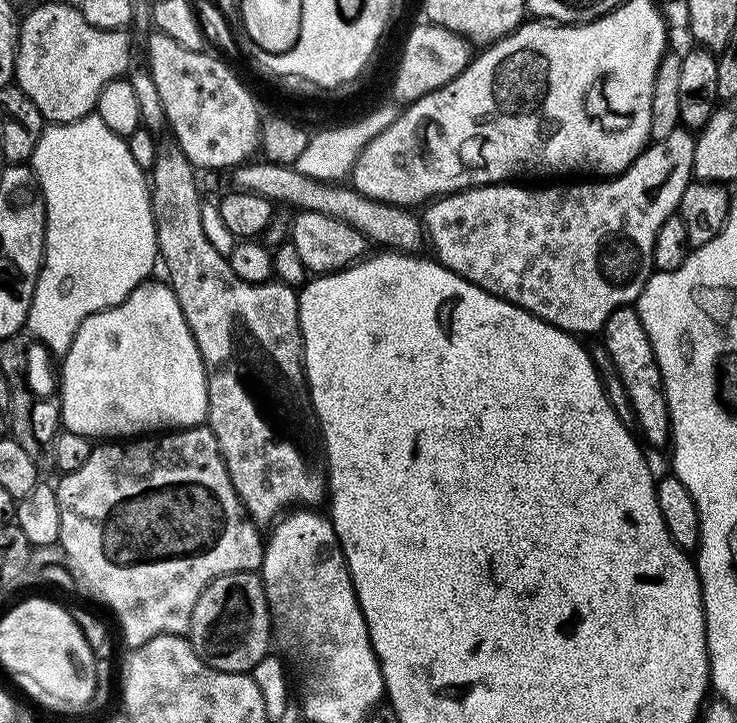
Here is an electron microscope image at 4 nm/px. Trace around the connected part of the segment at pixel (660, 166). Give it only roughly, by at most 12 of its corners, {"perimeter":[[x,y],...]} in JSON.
{"perimeter":[[681,126],[593,184],[479,184],[435,259],[563,332],[635,305],[692,183]]}

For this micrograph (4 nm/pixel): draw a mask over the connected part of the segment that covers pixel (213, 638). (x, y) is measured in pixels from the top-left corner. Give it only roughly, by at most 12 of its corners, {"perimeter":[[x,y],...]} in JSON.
{"perimeter":[[231,572],[186,636],[214,670],[251,673],[274,644],[263,579]]}

